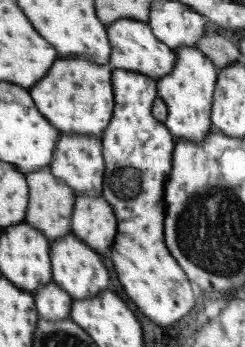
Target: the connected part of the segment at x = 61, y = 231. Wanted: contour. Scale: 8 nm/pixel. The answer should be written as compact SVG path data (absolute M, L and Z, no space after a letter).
M49 166L34 173L27 173L24 177L28 186L28 203L23 222L43 233L43 236L46 236L49 242L56 241L59 237L64 237L71 232L70 218L75 192L64 182L55 178L50 173Z

